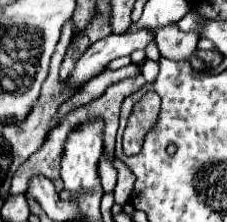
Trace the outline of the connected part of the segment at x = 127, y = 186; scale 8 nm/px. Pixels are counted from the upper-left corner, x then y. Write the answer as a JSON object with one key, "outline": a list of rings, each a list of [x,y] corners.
{"outline":[[[113,160],[113,162],[115,162],[115,168],[119,172],[119,180],[115,186],[115,202],[125,206],[129,202],[129,194],[133,190],[133,174],[121,160]]]}

